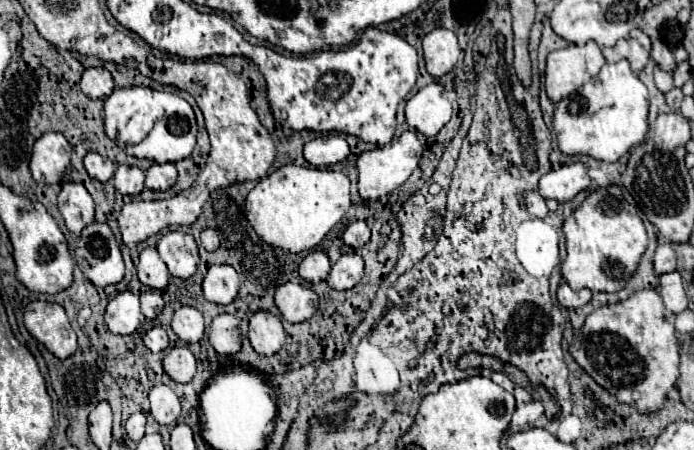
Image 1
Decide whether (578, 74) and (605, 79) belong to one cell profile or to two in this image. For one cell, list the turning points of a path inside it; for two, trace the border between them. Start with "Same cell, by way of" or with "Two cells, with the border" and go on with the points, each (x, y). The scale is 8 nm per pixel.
Two cells, with the border (554, 104), (568, 97), (575, 89), (588, 83), (606, 63)

